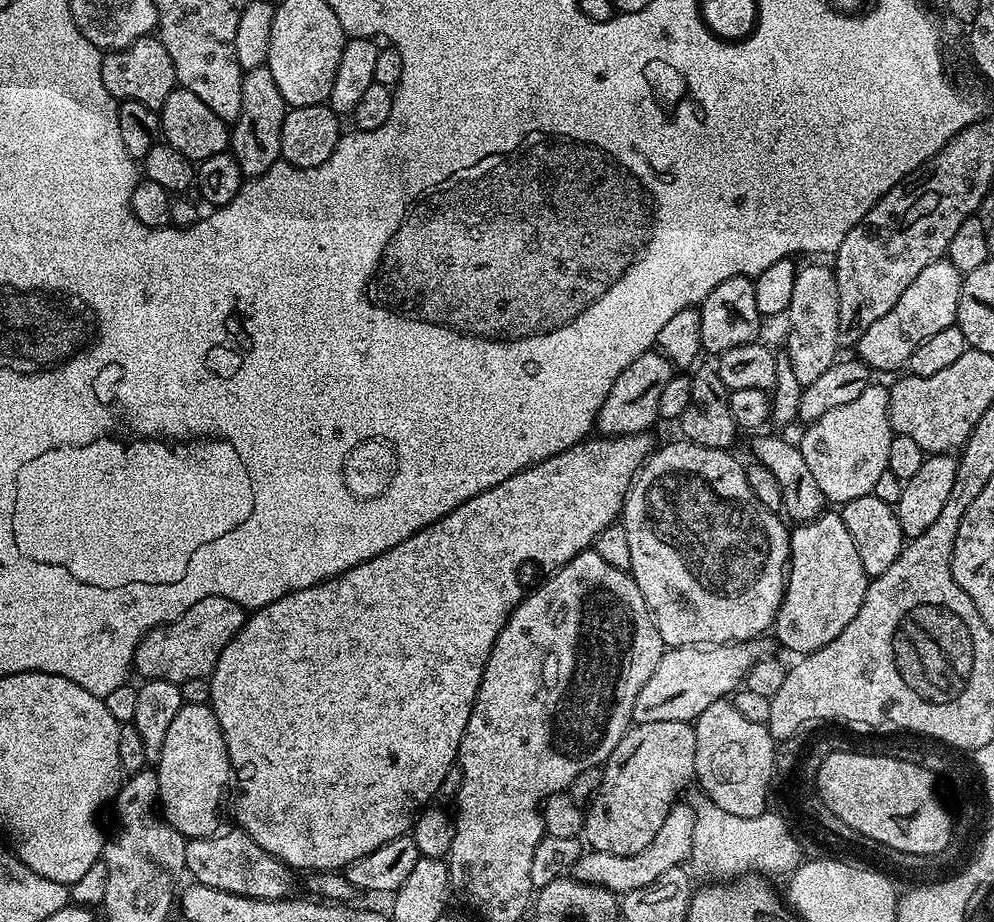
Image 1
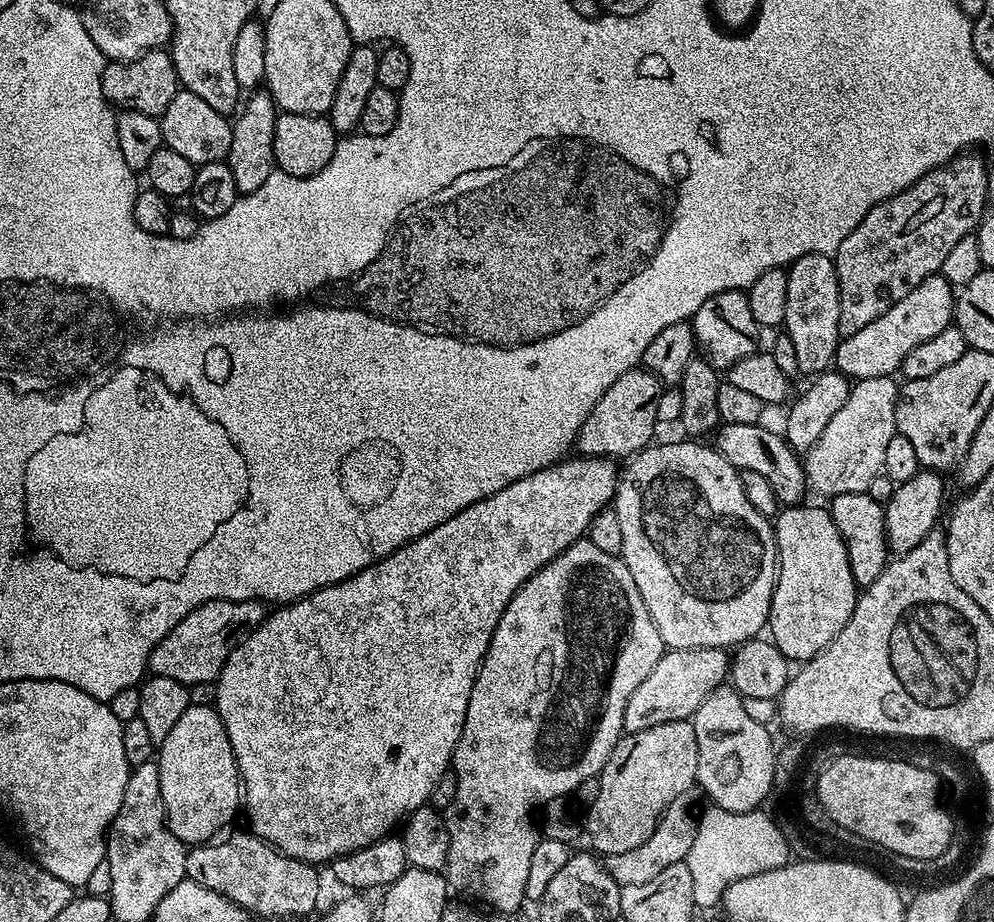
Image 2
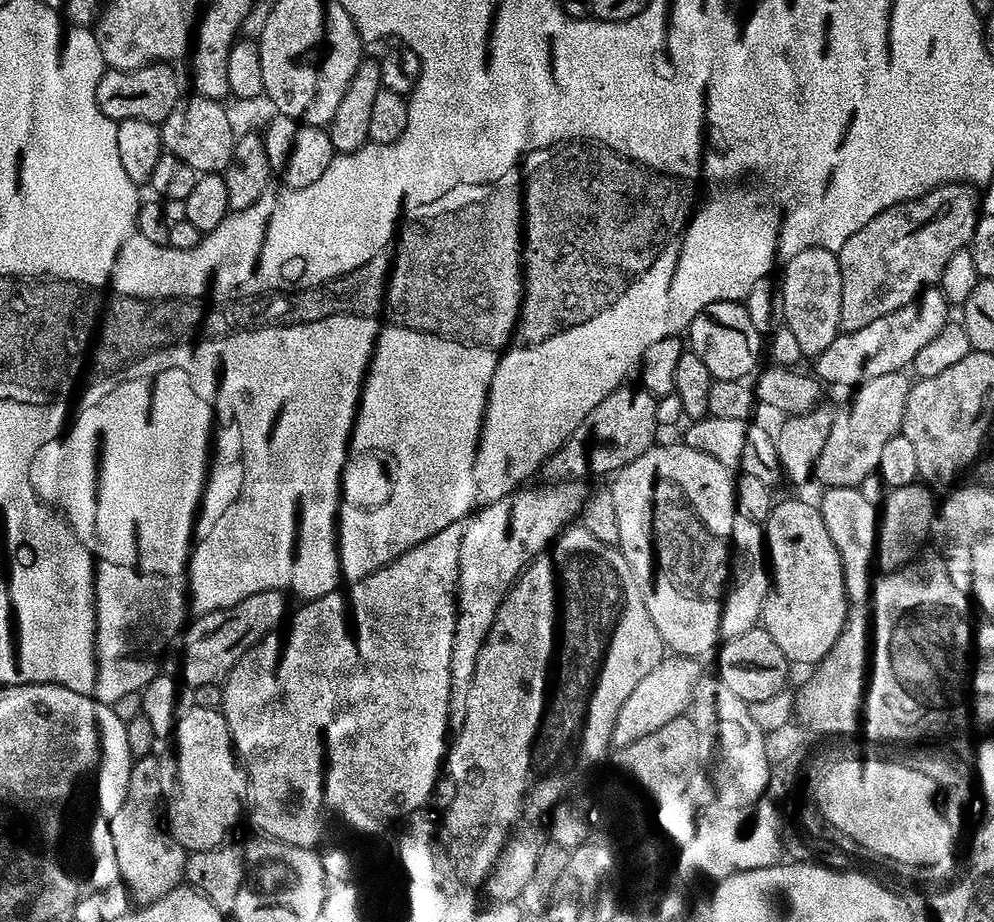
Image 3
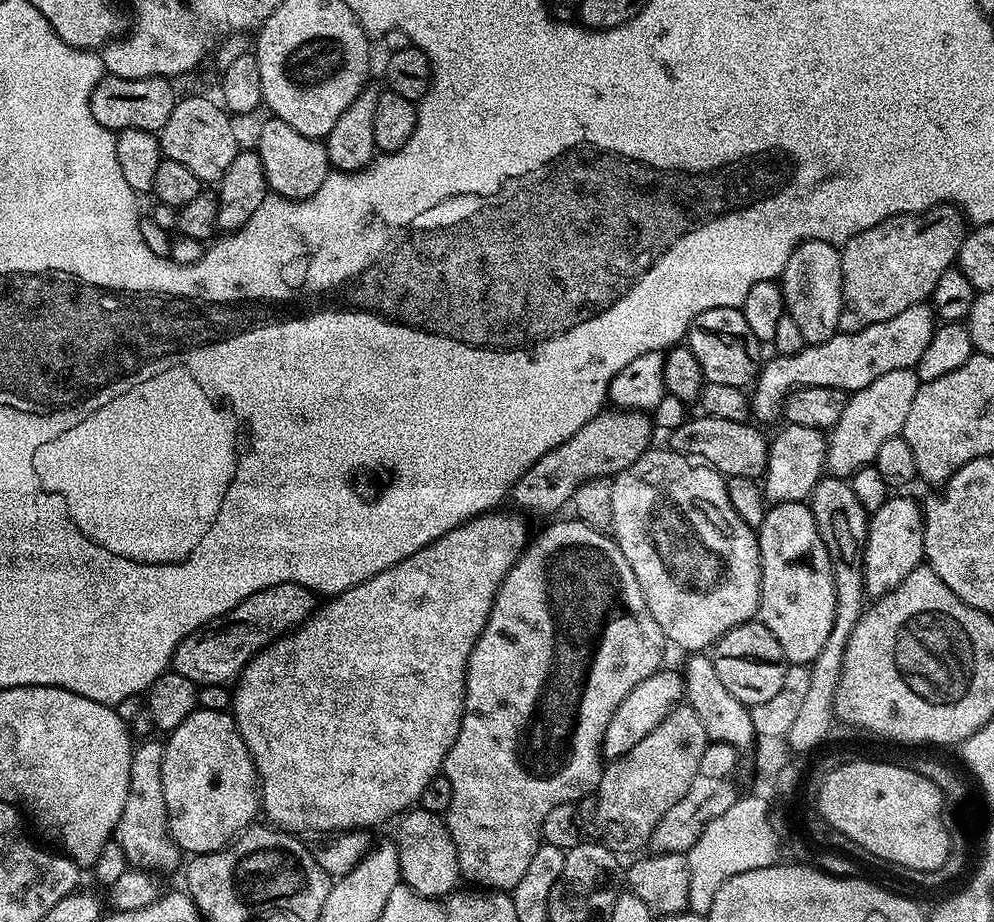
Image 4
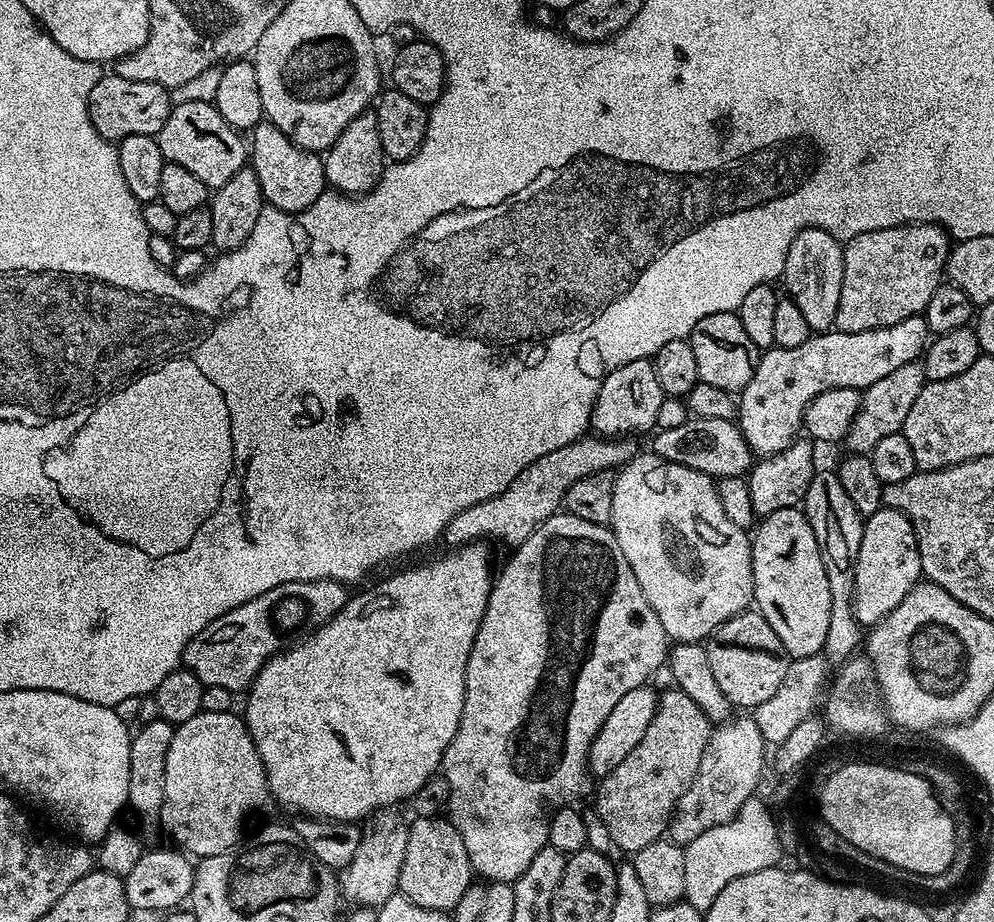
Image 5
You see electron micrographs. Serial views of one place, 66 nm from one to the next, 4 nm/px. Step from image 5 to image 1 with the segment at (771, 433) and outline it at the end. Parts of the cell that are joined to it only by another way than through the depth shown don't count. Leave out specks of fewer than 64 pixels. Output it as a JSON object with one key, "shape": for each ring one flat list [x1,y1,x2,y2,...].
{"shape":[[947,258,930,262,930,266,926,266,922,274,918,274,918,278,914,278,910,286,906,286,906,291,898,298,898,302,894,302,894,310,882,314,882,318,878,318,878,322,874,322,874,326,870,326,866,334,862,334,862,338,854,345,855,355,873,373,903,369,910,354,914,354,914,350,917,346,922,346,926,338,955,324,963,281,963,275]]}

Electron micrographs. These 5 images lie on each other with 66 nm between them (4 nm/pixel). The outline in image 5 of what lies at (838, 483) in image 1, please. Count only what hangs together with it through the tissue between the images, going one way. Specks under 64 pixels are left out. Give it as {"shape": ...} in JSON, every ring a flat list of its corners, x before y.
{"shape":[[915,360,906,366,898,366,898,370,890,370,886,378,878,378,878,382,863,389,860,409,846,437,847,451,852,454,871,454,874,446,878,446,879,440,886,438,886,434,901,431,906,414,910,414,910,406,914,406,918,394,922,394,925,383,924,365,920,360]]}

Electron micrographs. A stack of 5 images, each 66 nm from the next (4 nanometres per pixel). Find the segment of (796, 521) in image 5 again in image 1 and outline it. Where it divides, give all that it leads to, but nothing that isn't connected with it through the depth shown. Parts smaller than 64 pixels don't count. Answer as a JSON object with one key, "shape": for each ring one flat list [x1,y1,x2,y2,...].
{"shape":[[836,510,821,512,820,516,814,518,809,524,795,525,788,537,788,554,790,563,786,569,786,591,776,615,774,633,776,632,777,638,780,639,781,646,789,648,790,651,796,652,795,654,817,652,822,646,834,642,834,638,838,638,838,634,842,634,842,630,846,630,846,626,850,626,850,618,854,618,854,614,858,614,858,606,862,606,862,598,866,598,866,590,870,583,870,577,866,574,866,570,862,570,862,558,858,558,858,550,854,547,854,538,850,538,850,530,846,530,846,522,842,522,840,513]]}

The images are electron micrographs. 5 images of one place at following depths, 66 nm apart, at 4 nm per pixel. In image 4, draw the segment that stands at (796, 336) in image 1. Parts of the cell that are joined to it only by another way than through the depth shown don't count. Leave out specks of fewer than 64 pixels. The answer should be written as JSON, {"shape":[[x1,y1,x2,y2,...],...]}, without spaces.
{"shape":[[803,240,792,251,778,283,784,292,786,315,802,329,805,345,826,342,836,335,842,314,841,249,821,240]]}

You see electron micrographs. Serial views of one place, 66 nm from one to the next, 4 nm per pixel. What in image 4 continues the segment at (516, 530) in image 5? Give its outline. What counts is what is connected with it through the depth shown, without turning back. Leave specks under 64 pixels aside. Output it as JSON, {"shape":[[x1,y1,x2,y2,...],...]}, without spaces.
{"shape":[[602,410,590,418,590,422,586,422,586,426,574,434,574,438,566,438,566,442,562,442,562,446,554,446,550,454,542,454,542,458,538,458,538,462,534,462,534,466,530,466,522,478,518,478,512,487,510,500,521,508,521,513,533,512,536,516,548,516,558,511,563,504,565,507,582,482,599,476,615,478,648,451,653,443,653,421,643,412,608,411]]}

